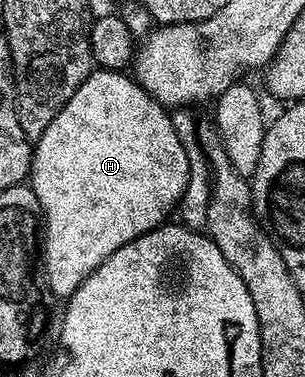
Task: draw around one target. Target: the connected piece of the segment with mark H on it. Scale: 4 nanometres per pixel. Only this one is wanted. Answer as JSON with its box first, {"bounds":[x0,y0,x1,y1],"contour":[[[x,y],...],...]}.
{"bounds":[28,70,188,298],"contour":[[[95,70],[90,73],[88,79],[79,86],[76,94],[68,98],[68,102],[48,122],[48,130],[40,134],[32,148],[30,158],[30,174],[28,177],[28,187],[36,194],[36,198],[42,207],[41,219],[44,221],[44,235],[40,240],[40,268],[46,271],[46,284],[50,287],[50,292],[54,296],[69,298],[81,284],[120,246],[148,234],[154,228],[167,223],[170,211],[179,207],[184,190],[188,186],[188,154],[176,134],[176,130],[170,121],[170,112],[157,100],[152,98],[146,91],[138,85],[133,75],[122,70]]]}

